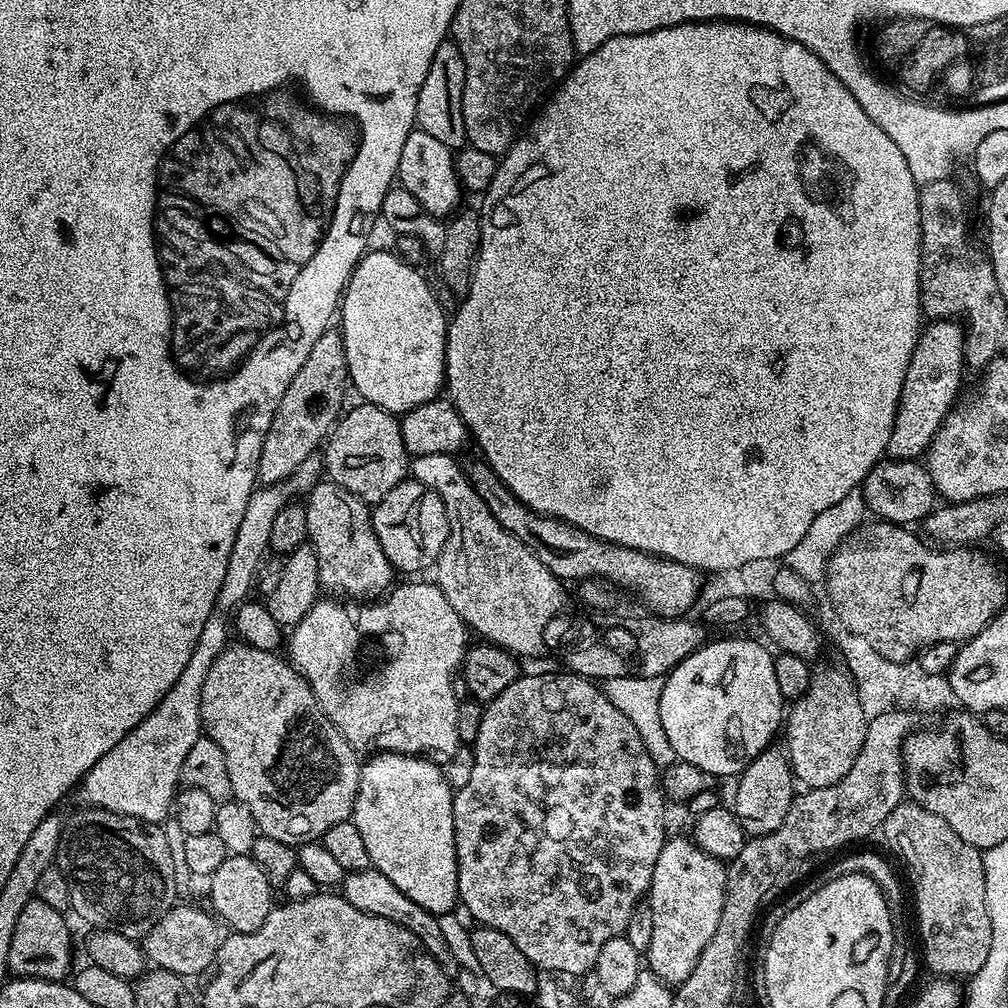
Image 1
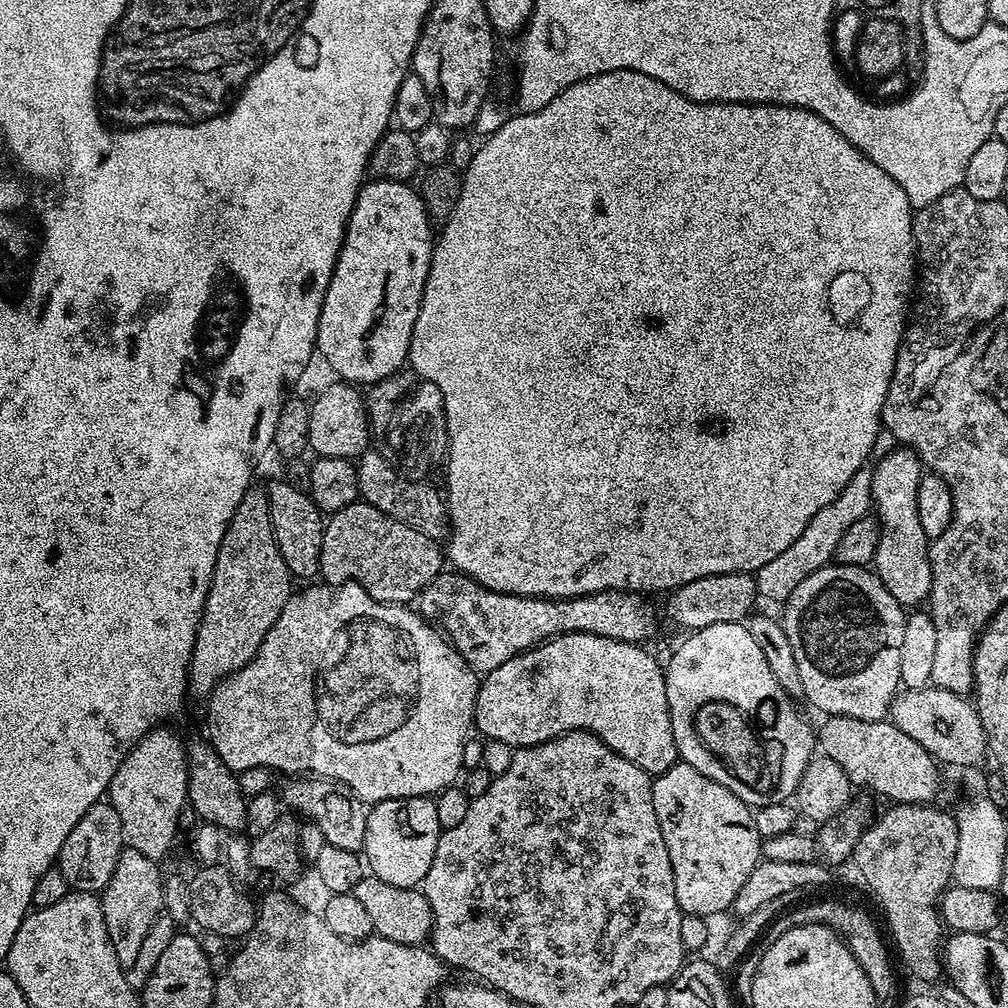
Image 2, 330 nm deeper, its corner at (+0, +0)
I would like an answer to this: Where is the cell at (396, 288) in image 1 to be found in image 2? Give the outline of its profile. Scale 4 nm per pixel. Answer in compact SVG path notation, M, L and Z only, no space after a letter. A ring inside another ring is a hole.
M372 178L361 187L360 192L356 195L356 201L352 207L348 224L344 227L344 245L340 247L340 253L336 259L332 277L326 286L326 294L322 302L322 310L318 318L318 330L316 331L316 347L319 355L324 355L325 362L340 375L337 377L341 381L353 386L377 384L382 378L386 378L400 368L405 367L408 351L410 350L410 338L414 334L414 322L418 322L418 310L422 306L422 294L424 293L426 278L428 277L430 262L432 261L434 228L432 232L431 226L433 227L430 223L428 211L424 208L420 193L411 183L402 180L377 180Z

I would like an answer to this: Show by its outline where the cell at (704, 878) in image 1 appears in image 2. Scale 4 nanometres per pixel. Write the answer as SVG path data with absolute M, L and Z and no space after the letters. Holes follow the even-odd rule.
M677 762L652 781L652 801L658 814L658 826L662 826L662 838L670 854L672 888L676 891L681 913L690 916L713 918L736 903L738 890L750 878L762 859L762 839L755 825L753 809L742 802L726 786L706 778L694 766Z

